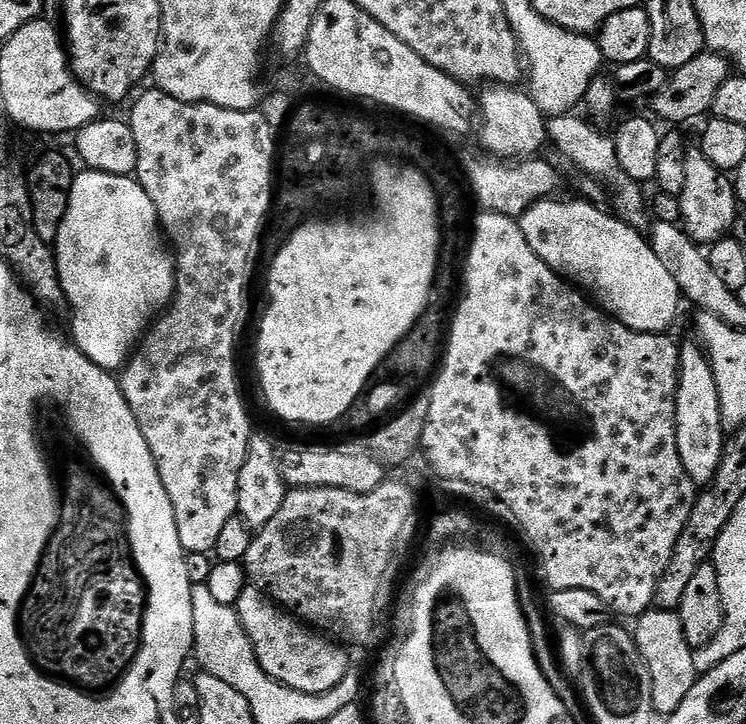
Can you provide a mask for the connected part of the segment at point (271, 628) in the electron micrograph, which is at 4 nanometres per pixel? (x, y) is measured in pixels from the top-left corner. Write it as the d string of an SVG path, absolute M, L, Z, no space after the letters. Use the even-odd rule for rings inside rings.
M245 586L234 607L254 646L254 654L262 670L266 670L270 678L306 694L322 694L326 690L334 690L334 686L346 678L350 671L348 656L344 653L347 651L339 643L285 612L280 605L272 603L258 589Z

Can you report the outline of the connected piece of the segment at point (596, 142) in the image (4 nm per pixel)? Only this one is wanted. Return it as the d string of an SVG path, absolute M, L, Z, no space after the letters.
M580 114L554 116L548 120L548 138L551 147L556 147L574 167L585 172L592 180L597 180L608 191L612 199L611 211L624 223L633 228L643 229L644 214L646 218L646 194L642 189L641 181L630 178L622 166L618 166L618 150L615 139L607 131L598 129L591 121Z

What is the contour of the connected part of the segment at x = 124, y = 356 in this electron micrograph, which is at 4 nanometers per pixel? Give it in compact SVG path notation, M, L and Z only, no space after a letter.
M81 171L72 183L70 206L62 218L54 251L64 298L67 307L72 307L71 339L83 356L104 371L123 369L150 325L176 295L176 261L162 235L150 194L132 176Z

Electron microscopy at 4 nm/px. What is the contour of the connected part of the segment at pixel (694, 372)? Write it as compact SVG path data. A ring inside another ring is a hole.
M681 343L679 350L680 366L674 414L678 458L682 458L682 466L686 474L690 474L693 482L698 486L706 486L714 478L722 462L722 450L726 439L724 419L718 402L718 386L714 382L714 372L711 362L708 361L708 353L699 343Z

